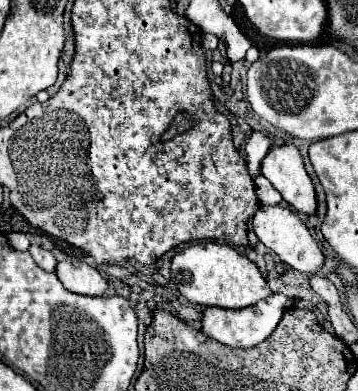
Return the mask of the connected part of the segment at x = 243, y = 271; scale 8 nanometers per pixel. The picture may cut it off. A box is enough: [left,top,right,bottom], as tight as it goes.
[170,243,272,309]

